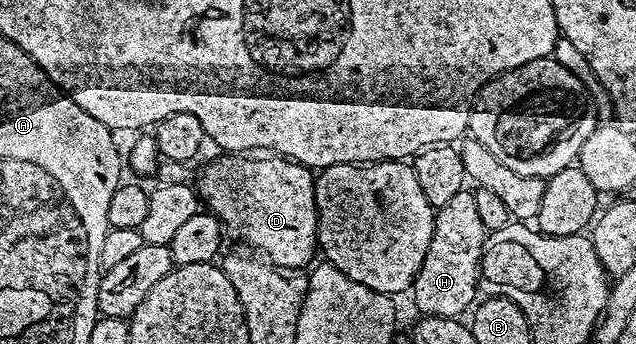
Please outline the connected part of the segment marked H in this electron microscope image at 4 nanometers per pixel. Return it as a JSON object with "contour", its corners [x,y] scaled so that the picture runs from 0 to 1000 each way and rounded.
{"contour":[[[726,547],[704,578],[704,590],[698,590],[698,602],[686,610],[673,741],[667,741],[667,765],[660,765],[660,788],[648,831],[659,913],[725,924],[726,907],[747,884],[745,849],[750,855],[755,840],[758,721],[766,674],[755,622],[748,616],[748,578],[737,547]]]}

